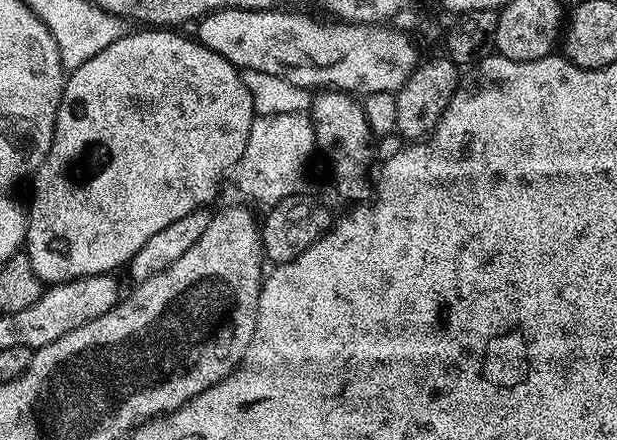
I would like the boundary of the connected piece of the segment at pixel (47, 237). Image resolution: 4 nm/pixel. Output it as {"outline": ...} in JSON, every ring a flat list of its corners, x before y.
{"outline":[[147,27,143,33,128,32,127,36,109,43,105,51,97,51,93,59,85,59,81,67,70,70,63,83,63,94,55,116,55,130,49,151,39,168,33,174,35,186,31,189,31,209,26,210,27,240,25,252,33,271,45,283,72,281,78,277,92,277,98,273,114,274,115,269,126,266,145,247,152,235,157,235,173,219,185,219,185,215,195,213,210,206,210,201,218,195,218,185,228,176,234,164,241,159,249,131,257,116,253,99,243,82,243,74,229,64,221,55,209,51,198,40,182,37,179,31,164,31,159,27]]}

